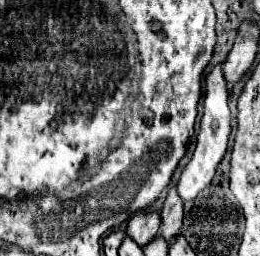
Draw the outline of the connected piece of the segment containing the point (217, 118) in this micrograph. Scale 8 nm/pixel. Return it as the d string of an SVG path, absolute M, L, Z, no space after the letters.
M216 64L210 74L206 76L206 94L204 94L204 114L200 120L200 132L196 136L196 148L184 166L178 182L178 194L184 198L184 202L190 202L202 192L210 182L216 172L218 162L222 160L228 144L228 134L230 134L230 108L228 108L228 90L226 90L226 78L222 72L222 64Z

